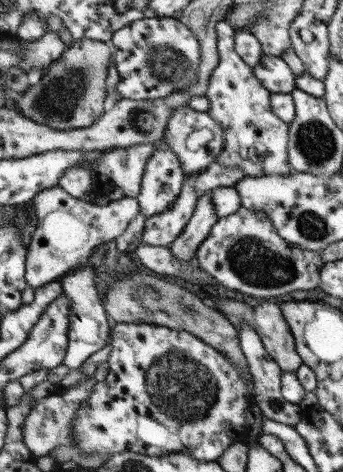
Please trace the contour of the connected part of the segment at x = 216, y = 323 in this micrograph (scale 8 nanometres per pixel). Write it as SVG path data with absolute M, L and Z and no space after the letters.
M144 267L132 274L120 276L107 292L105 308L116 323L154 323L170 329L189 331L196 337L215 347L228 361L231 361L241 377L249 377L247 363L239 346L237 329L206 299L200 299L187 291L182 282L166 282L160 275Z

